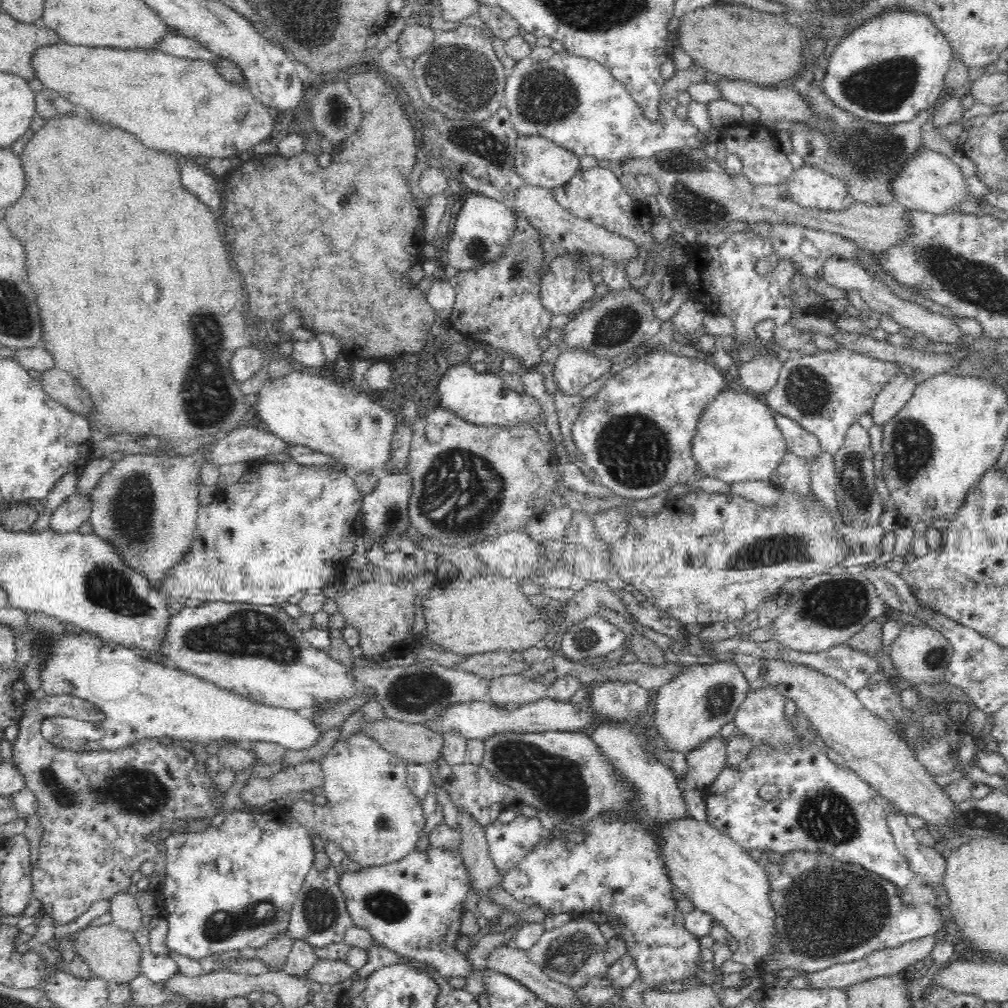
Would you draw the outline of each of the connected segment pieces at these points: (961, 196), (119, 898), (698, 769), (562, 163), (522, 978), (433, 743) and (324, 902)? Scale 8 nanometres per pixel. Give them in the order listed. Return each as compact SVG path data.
M925 146L922 150L915 151L912 158L900 166L894 180L890 182L890 191L894 199L908 210L944 214L959 210L958 206L962 202L971 199L965 180L963 172L950 158Z
M128 891L117 893L109 901L109 906L113 924L122 930L129 930L134 933L147 926L147 919L142 913L136 897Z
M720 734L714 735L685 754L688 764L687 776L693 787L702 790L716 781L726 765L729 739Z
M519 135L516 139L515 171L520 174L520 177L524 178L528 185L552 190L568 183L568 180L572 179L580 168L580 157L566 148L557 146L555 142L552 142L552 139L540 135Z
M508 945L497 946L489 953L487 967L515 978L538 997L556 1007L571 1007L575 992L569 986L550 979L529 957L527 951Z
M390 718L361 724L361 730L372 735L384 750L406 761L427 765L442 756L444 737L427 725L405 723Z
M322 850L314 851L312 866L291 910L291 920L285 932L288 938L306 940L316 948L343 942L346 929L353 925L353 919L347 910L344 893L339 887L339 875L340 868L332 863L326 853Z

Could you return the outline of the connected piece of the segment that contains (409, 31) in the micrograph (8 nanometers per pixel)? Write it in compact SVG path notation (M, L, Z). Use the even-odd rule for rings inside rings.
M408 25L397 39L402 58L408 63L414 62L415 58L418 58L420 54L432 46L437 35L438 30L430 25Z

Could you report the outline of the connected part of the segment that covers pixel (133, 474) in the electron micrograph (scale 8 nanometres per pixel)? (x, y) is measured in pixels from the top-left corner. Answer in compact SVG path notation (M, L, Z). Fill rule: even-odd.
M199 449L189 456L156 452L124 453L124 458L118 462L114 461L112 468L99 478L91 490L93 502L88 522L93 526L93 532L114 543L118 553L126 559L126 565L142 571L156 588L165 575L165 570L177 563L189 547L200 506L197 497L200 484L199 470L204 459Z

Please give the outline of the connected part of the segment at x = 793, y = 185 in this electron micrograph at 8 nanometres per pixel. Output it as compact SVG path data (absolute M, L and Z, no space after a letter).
M816 166L798 168L786 184L794 201L817 210L844 210L855 201L844 180Z

